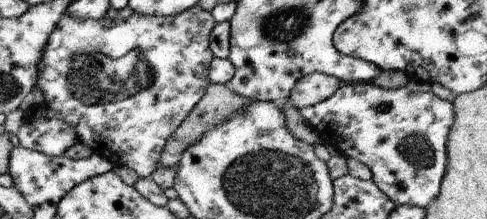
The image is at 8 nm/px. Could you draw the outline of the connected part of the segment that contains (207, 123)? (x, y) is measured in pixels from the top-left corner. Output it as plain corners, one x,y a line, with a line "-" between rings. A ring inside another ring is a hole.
210,83
206,87
205,93
203,93
201,99
191,108
187,117
181,121
175,128
175,131
172,131
171,135
167,138
159,156
159,165
163,167
176,166
180,155
189,145
198,142
199,137
201,137
205,131
209,131
211,127
215,127
215,125
219,125
221,121
229,119
235,111
239,111
239,109
251,105
251,103
255,103
255,100
233,93
226,84

